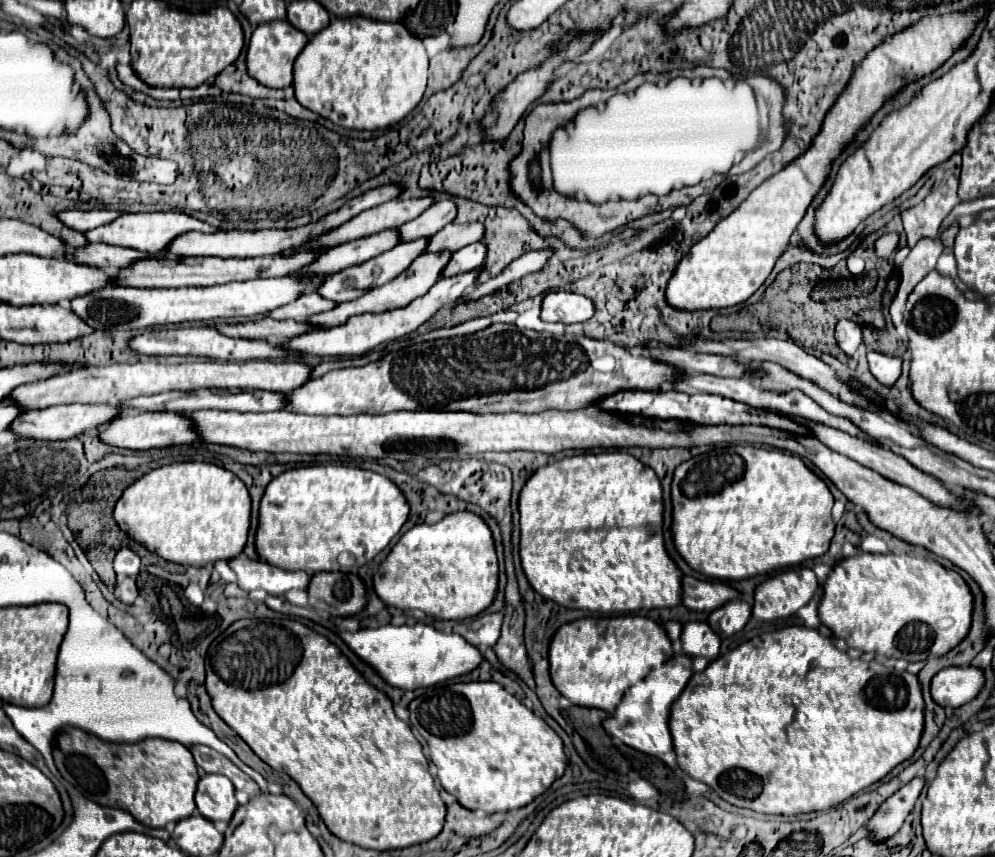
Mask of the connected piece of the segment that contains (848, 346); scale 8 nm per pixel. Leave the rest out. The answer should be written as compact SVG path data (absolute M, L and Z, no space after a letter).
M843 319L835 327L835 339L837 339L837 345L841 347L841 351L845 351L845 355L853 357L853 353L861 345L861 327L853 321Z

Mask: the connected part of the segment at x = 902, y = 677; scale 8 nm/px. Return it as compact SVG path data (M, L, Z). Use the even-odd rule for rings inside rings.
M797 625L763 633L739 645L731 653L711 661L705 671L695 673L689 679L687 687L675 701L669 717L669 729L673 735L679 767L687 771L693 779L707 783L731 805L753 809L757 813L767 813L767 815L799 815L799 813L823 811L867 789L869 785L883 779L893 767L897 767L915 753L923 735L923 727L925 727L925 701L917 675L911 675L909 671L897 671L893 667L885 667L877 661L851 659L847 653L839 651L833 645L833 641L821 635L817 629Z

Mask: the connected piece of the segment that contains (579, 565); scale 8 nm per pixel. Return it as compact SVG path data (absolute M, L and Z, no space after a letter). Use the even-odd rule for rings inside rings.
M585 453L585 455L573 455L565 457L557 463L541 467L523 487L519 495L519 511L521 511L521 563L523 571L531 583L531 587L543 595L545 599L551 599L563 607L569 609L587 609L587 611L599 611L599 613L619 613L619 611L637 611L637 609L659 609L659 607L677 607L683 601L683 573L675 565L675 561L669 557L665 549L663 539L663 489L661 481L657 479L655 471L641 461L637 461L629 453Z

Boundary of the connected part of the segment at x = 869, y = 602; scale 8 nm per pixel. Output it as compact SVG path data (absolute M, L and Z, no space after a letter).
M857 553L843 559L825 581L819 619L835 633L835 637L845 639L849 647L872 653L875 658L925 659L929 655L949 653L967 637L973 619L973 601L975 597L967 581L957 571L943 567L933 559L895 553Z

